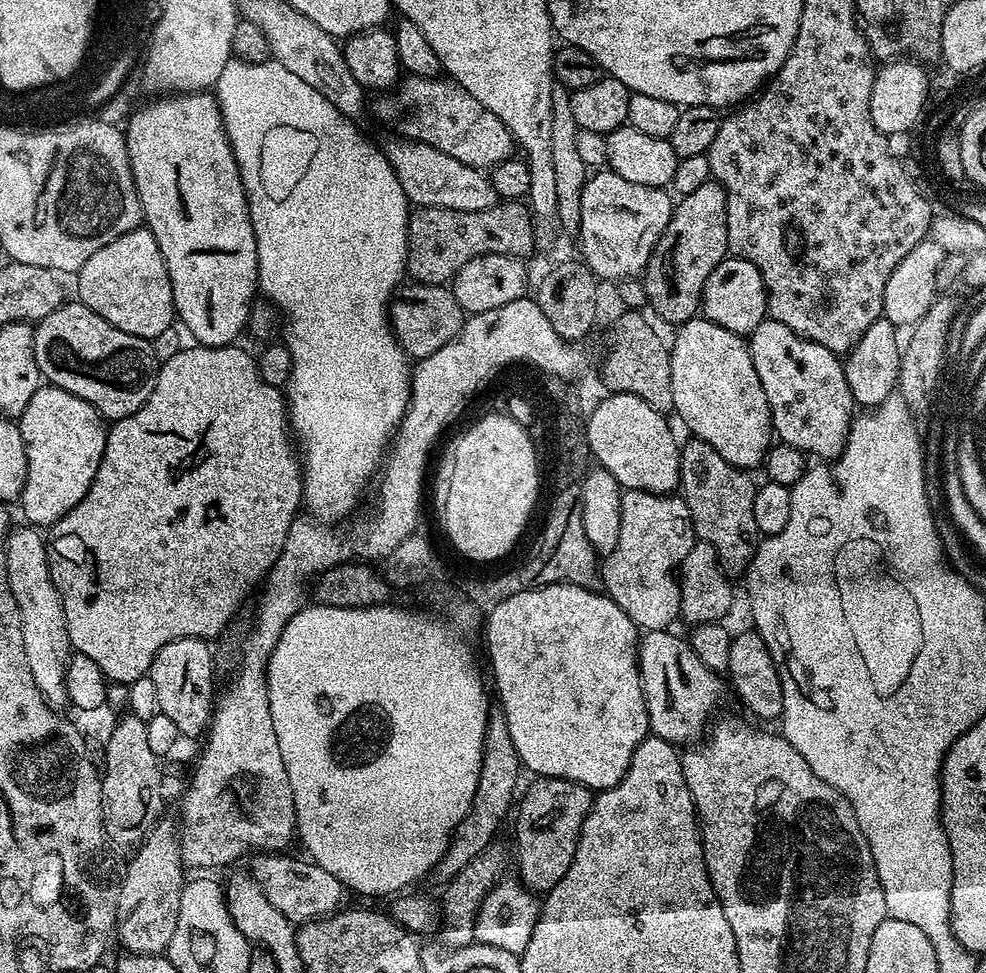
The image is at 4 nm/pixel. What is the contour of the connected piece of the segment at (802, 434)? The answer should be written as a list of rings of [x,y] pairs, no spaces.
[[[771,318],[753,330],[747,346],[752,352],[754,370],[758,370],[758,382],[766,390],[772,430],[779,443],[794,446],[809,457],[816,456],[812,458],[839,456],[854,419],[854,401],[841,357],[826,350],[826,346],[800,339],[790,326]]]

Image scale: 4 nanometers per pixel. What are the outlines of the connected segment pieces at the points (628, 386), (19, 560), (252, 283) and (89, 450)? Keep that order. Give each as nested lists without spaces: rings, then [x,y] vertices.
[[[624,310],[624,313],[617,318],[612,324],[612,349],[604,356],[604,365],[600,368],[600,376],[604,379],[604,384],[608,387],[609,393],[625,392],[626,394],[634,394],[638,398],[642,398],[650,406],[654,406],[654,410],[668,414],[674,409],[674,386],[670,378],[670,348],[667,343],[660,341],[660,336],[654,329],[648,325],[648,320],[644,316],[639,316],[639,311]]]
[[[13,527],[9,531],[7,540],[2,544],[4,548],[2,562],[6,566],[14,602],[20,611],[26,662],[30,662],[30,672],[34,674],[40,693],[46,697],[53,708],[60,710],[68,704],[64,675],[70,655],[64,607],[62,598],[50,578],[46,540],[36,533],[39,531],[35,527],[23,527]]]
[[[211,91],[189,92],[187,94],[168,94],[164,100],[156,100],[145,108],[140,108],[128,120],[126,139],[128,142],[128,157],[132,167],[132,177],[136,183],[136,193],[140,199],[142,220],[146,227],[152,231],[158,242],[158,250],[162,250],[162,258],[166,262],[166,270],[170,274],[172,287],[172,306],[175,315],[188,327],[188,332],[193,336],[197,345],[206,348],[223,348],[231,345],[248,327],[248,316],[254,307],[252,295],[257,295],[258,281],[256,279],[256,239],[254,226],[250,222],[248,213],[248,199],[242,186],[242,178],[238,170],[238,162],[228,145],[228,138],[224,134],[224,126],[220,123],[220,110],[215,95]]]
[[[42,386],[34,398],[30,398],[18,423],[28,459],[26,486],[18,501],[19,507],[24,507],[29,525],[59,525],[65,514],[82,502],[86,490],[90,490],[90,482],[94,482],[94,474],[98,474],[108,437],[106,421],[90,402],[61,388]]]

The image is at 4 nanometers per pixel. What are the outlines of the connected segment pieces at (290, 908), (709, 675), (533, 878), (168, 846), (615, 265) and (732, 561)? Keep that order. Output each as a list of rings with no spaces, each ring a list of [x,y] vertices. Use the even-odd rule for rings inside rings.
[[[268,850],[261,852],[264,853],[249,862],[247,871],[258,882],[266,898],[270,898],[270,906],[274,906],[274,910],[282,913],[294,926],[319,920],[322,916],[331,916],[345,907],[344,884],[334,878],[334,874],[322,870],[322,866],[307,859],[295,860],[292,856],[280,856],[284,854],[273,854]]]
[[[672,630],[645,631],[639,637],[640,681],[648,707],[648,727],[651,735],[668,740],[677,746],[688,746],[705,735],[706,729],[713,719],[712,711],[724,700],[726,680],[721,673],[712,672],[710,666],[706,666],[702,662],[702,658],[698,658],[698,654],[694,654],[694,650],[688,645],[688,641],[683,635],[675,636],[674,633],[675,631]]]
[[[536,776],[533,784],[523,792],[518,800],[520,817],[516,820],[516,856],[520,859],[520,876],[525,889],[533,893],[546,894],[570,870],[570,862],[574,862],[574,850],[578,850],[578,838],[582,834],[582,826],[592,809],[593,789],[576,780],[567,780],[561,776]]]
[[[167,818],[161,819],[140,847],[131,853],[129,860],[132,861],[123,869],[120,882],[115,939],[120,939],[125,953],[137,952],[140,956],[167,953],[170,938],[174,938],[174,926],[178,926],[178,902],[182,902],[186,883],[186,869],[180,862],[177,825]]]
[[[611,170],[600,171],[604,172],[593,173],[587,179],[581,193],[580,256],[601,281],[635,279],[648,267],[649,258],[672,218],[674,204],[665,189],[627,182]]]
[[[688,438],[680,444],[680,486],[686,506],[690,510],[692,529],[696,532],[696,540],[705,540],[710,546],[714,546],[714,554],[720,560],[720,566],[728,573],[729,577],[743,573],[752,563],[752,553],[755,552],[758,543],[758,533],[754,522],[754,498],[756,497],[757,485],[747,471],[736,468],[714,446],[710,446],[704,440]]]

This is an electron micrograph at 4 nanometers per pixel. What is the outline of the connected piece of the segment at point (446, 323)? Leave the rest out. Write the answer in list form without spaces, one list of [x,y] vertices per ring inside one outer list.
[[[409,283],[399,289],[390,305],[390,323],[396,340],[413,361],[419,362],[442,350],[464,329],[466,313],[454,298],[451,287],[443,284]]]

